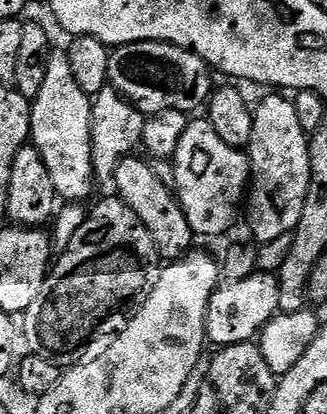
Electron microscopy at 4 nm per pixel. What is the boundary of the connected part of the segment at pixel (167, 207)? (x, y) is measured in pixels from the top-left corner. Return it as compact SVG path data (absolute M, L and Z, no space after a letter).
M137 154L122 158L114 172L112 187L117 187L116 195L147 226L155 246L159 250L162 261L172 262L181 259L194 247L195 237L187 222L187 214L183 214L181 203L176 198L174 189L161 181L161 176L148 164L148 159L140 160Z

